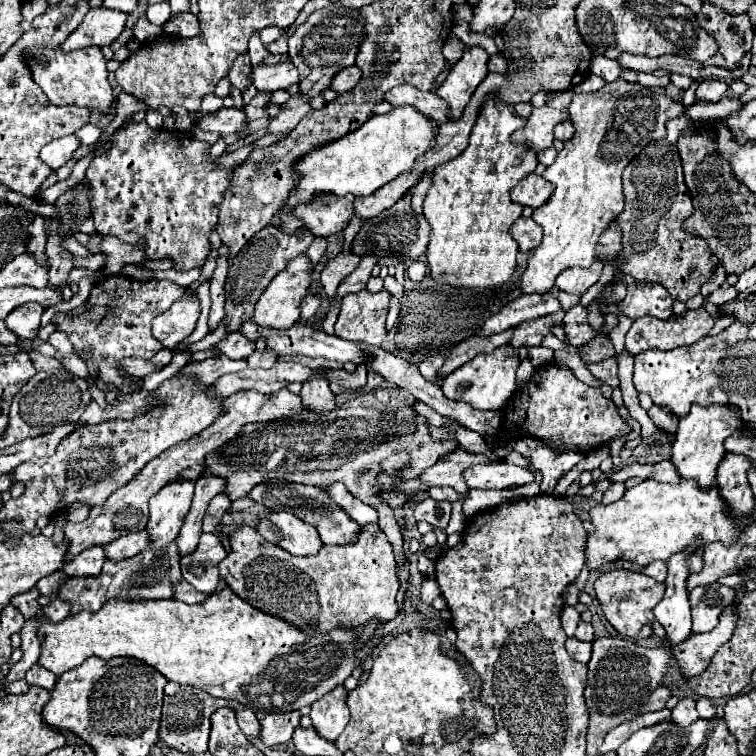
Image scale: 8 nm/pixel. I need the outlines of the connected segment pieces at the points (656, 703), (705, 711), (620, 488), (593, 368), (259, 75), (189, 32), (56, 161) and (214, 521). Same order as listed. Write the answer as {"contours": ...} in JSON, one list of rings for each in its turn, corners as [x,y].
{"contours":[[[[659,686],[659,688],[651,694],[651,700],[647,702],[647,708],[643,708],[643,712],[665,708],[665,704],[667,704],[669,698],[671,698],[671,690],[669,690],[667,686]]],[[[699,698],[697,700],[697,712],[705,720],[709,720],[711,716],[717,716],[717,712],[715,712],[715,708],[713,708],[713,704],[711,704],[709,698]]],[[[615,482],[609,490],[605,490],[605,496],[603,496],[603,504],[611,504],[611,502],[615,502],[615,500],[619,500],[619,498],[623,498],[623,494],[625,494],[625,484],[623,482]]],[[[607,358],[607,360],[601,362],[587,364],[587,368],[589,368],[589,372],[597,380],[601,380],[601,382],[605,382],[609,386],[619,386],[619,380],[617,380],[617,360],[615,358]]],[[[293,62],[273,64],[273,66],[257,66],[253,68],[253,86],[261,92],[285,90],[293,84],[299,84],[299,72]]],[[[179,12],[179,14],[171,14],[171,18],[161,26],[165,34],[171,36],[183,36],[183,38],[191,38],[199,34],[199,22],[197,16],[191,12]]],[[[75,136],[59,138],[59,140],[53,140],[53,142],[49,142],[47,146],[41,148],[41,160],[49,168],[57,170],[57,168],[61,168],[73,156],[73,152],[77,148],[79,148],[79,140]]],[[[225,492],[217,494],[217,496],[211,500],[211,504],[209,504],[209,508],[207,508],[207,514],[205,514],[205,518],[203,518],[203,532],[215,532],[215,528],[217,528],[219,522],[221,522],[223,512],[225,512],[229,506],[231,506],[231,498],[225,496]]]]}

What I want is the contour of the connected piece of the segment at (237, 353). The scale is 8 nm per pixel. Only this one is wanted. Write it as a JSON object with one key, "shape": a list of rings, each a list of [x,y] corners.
{"shape":[[[233,332],[229,334],[225,340],[221,340],[217,344],[217,348],[229,356],[231,360],[245,360],[247,356],[251,356],[255,352],[255,344],[251,340],[247,340],[243,334],[239,332]]]}

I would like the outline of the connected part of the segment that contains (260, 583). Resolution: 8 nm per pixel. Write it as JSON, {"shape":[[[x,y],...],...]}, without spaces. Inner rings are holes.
{"shape":[[[247,524],[235,528],[229,536],[231,552],[225,560],[219,562],[219,572],[227,580],[229,588],[239,594],[239,598],[247,600],[251,606],[259,610],[267,610],[275,616],[285,618],[291,624],[299,624],[301,628],[315,626],[321,632],[329,632],[341,624],[363,624],[369,618],[393,620],[397,614],[396,595],[399,580],[396,574],[396,562],[390,542],[385,538],[379,524],[365,524],[359,530],[355,544],[345,546],[321,546],[315,556],[291,556],[275,548],[275,544],[263,540],[255,528]]]}

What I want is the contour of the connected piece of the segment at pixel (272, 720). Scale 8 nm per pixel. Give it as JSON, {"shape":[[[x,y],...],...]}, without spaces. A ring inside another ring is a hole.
{"shape":[[[285,712],[285,714],[267,714],[261,720],[261,742],[269,748],[285,744],[291,740],[293,728],[299,726],[301,712]]]}

